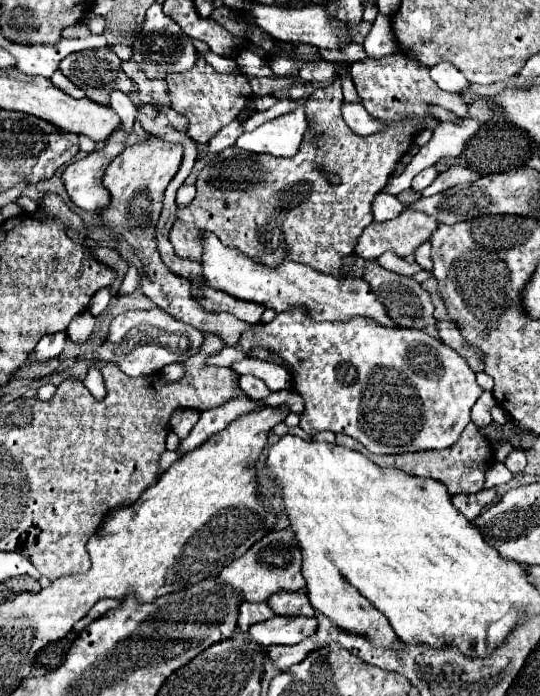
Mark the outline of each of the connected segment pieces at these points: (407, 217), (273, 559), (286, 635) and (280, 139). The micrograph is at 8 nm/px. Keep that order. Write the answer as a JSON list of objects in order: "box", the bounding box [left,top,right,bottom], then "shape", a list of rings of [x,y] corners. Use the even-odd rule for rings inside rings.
[{"box":[355,211,437,261],"shape":[[[403,211],[399,217],[383,223],[373,221],[363,229],[355,245],[355,255],[367,261],[377,259],[385,251],[393,251],[399,257],[413,255],[421,243],[431,239],[437,225],[433,217],[419,211]]]},{"box":[219,529,305,601],"shape":[[[291,529],[271,531],[261,541],[257,541],[243,557],[235,559],[227,567],[221,569],[219,583],[229,583],[233,587],[233,593],[241,597],[241,601],[267,601],[277,591],[299,591],[305,587],[305,579],[301,575],[301,551],[295,541],[295,535]]]},{"box":[249,617,317,645],"shape":[[[273,617],[269,621],[253,623],[249,627],[249,635],[259,645],[293,645],[309,637],[317,627],[315,617]]]},{"box":[235,105,309,157],"shape":[[[299,105],[295,111],[275,117],[251,133],[243,133],[235,141],[235,145],[251,153],[291,157],[303,145],[307,129],[309,129],[309,121],[305,115],[305,105]]]}]

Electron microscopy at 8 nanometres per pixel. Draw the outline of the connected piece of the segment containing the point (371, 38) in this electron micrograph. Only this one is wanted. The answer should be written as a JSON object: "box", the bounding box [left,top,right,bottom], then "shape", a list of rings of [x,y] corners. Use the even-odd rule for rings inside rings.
{"box":[363,13,399,59],"shape":[[[381,13],[377,15],[377,19],[373,23],[373,29],[365,37],[363,47],[367,51],[367,57],[371,57],[371,59],[395,55],[399,51],[399,45],[395,41],[395,35],[391,31],[389,17],[387,15],[381,15]]]}

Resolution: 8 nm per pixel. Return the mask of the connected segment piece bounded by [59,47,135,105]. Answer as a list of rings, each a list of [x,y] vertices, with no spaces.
[[[109,47],[71,53],[61,61],[59,69],[99,105],[109,105],[109,93],[115,89],[135,91],[133,81],[121,69],[121,59]]]

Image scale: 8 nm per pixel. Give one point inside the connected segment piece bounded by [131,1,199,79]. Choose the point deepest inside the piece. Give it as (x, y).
(161, 48)

